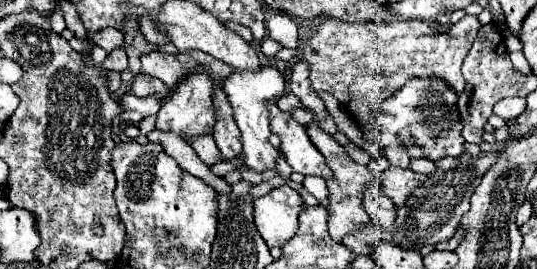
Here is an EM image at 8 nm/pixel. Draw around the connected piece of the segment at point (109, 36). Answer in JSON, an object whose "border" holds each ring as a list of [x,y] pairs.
{"border":[[[105,28],[101,32],[89,32],[87,36],[95,46],[101,46],[107,52],[111,52],[115,48],[123,48],[123,34],[115,28]]]}

